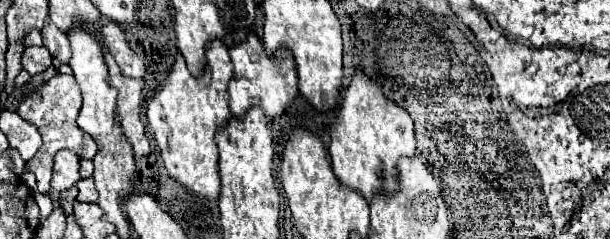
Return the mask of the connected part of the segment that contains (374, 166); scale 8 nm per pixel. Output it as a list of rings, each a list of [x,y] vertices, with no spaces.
[[[355,73],[341,103],[341,111],[331,127],[329,153],[333,159],[333,171],[343,187],[361,193],[367,201],[379,193],[391,195],[399,189],[399,159],[415,157],[413,121],[399,105],[379,91],[377,83],[363,73]]]

